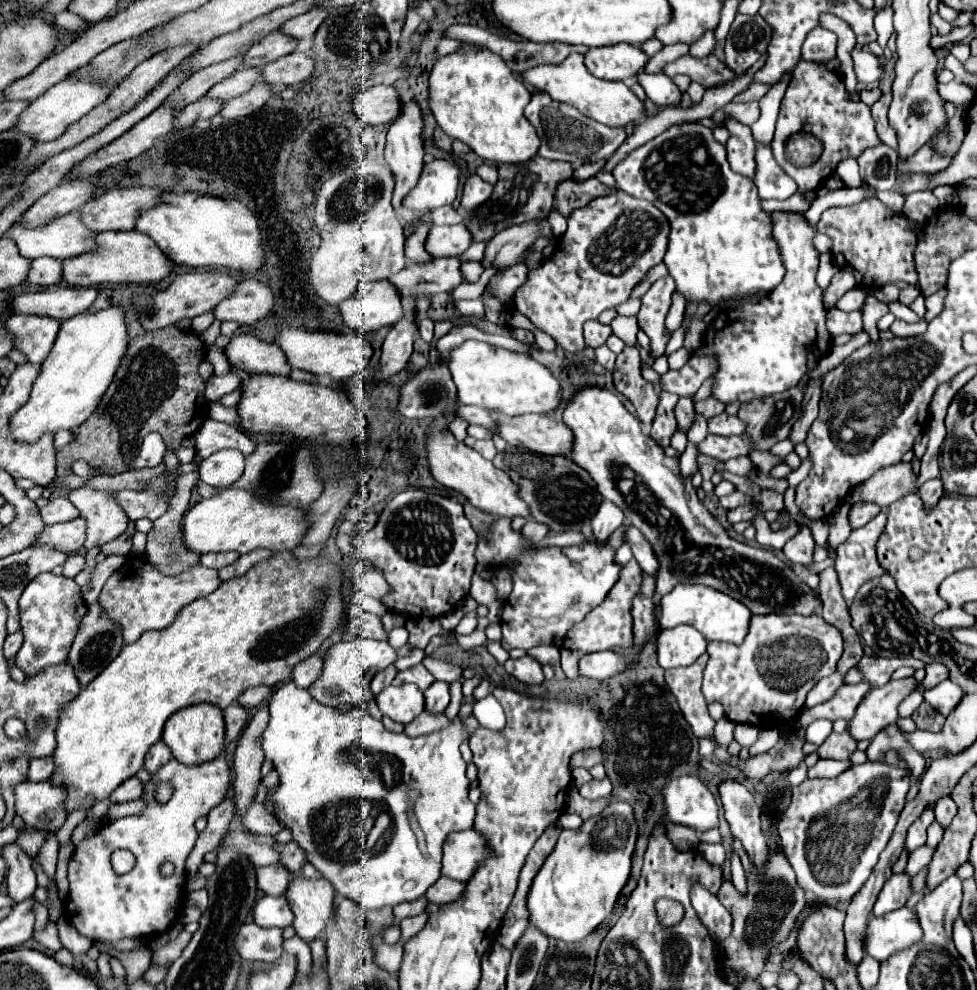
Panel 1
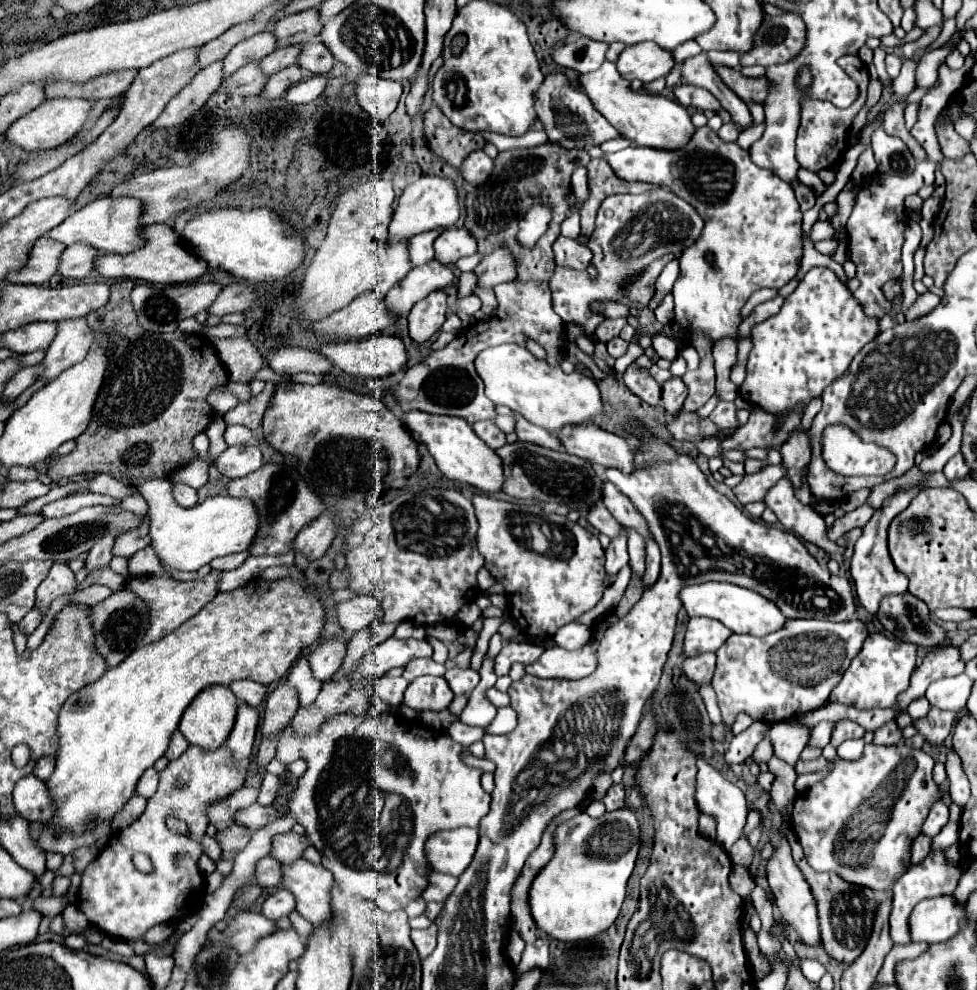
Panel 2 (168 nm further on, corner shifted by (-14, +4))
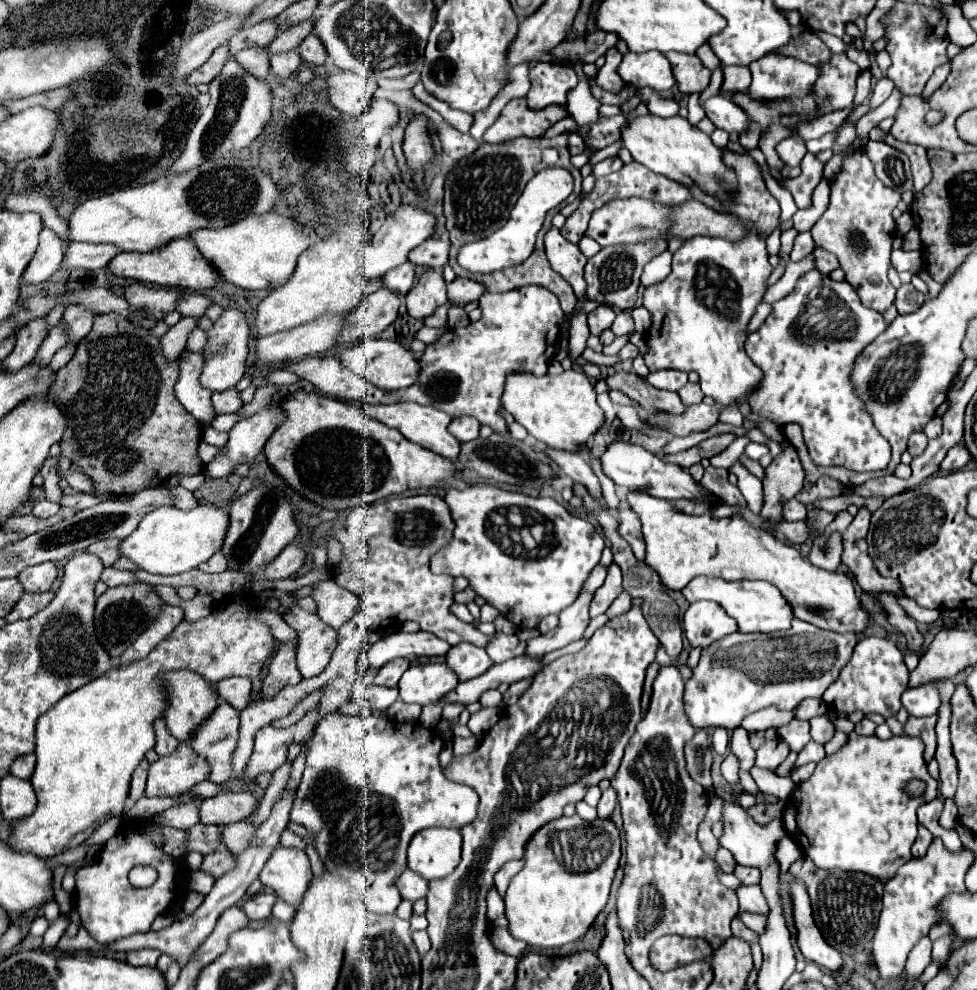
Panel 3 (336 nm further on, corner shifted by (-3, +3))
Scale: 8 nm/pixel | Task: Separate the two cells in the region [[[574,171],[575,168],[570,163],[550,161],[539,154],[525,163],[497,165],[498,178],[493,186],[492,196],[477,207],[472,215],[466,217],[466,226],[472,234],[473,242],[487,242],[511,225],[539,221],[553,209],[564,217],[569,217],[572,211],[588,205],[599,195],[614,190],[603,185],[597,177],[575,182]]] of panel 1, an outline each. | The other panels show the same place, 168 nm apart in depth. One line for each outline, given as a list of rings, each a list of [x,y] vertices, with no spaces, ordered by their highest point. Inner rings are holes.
[[[539,154],[525,163],[497,165],[498,178],[492,196],[466,217],[466,226],[473,242],[487,242],[511,225],[539,221],[546,217],[553,210],[553,194],[558,184],[573,178],[574,171],[570,163],[550,161]]]
[[[597,177],[583,182],[575,182],[573,178],[565,179],[563,183],[558,184],[553,194],[553,209],[559,211],[564,217],[569,217],[572,211],[588,205],[592,199],[613,190],[603,185]]]

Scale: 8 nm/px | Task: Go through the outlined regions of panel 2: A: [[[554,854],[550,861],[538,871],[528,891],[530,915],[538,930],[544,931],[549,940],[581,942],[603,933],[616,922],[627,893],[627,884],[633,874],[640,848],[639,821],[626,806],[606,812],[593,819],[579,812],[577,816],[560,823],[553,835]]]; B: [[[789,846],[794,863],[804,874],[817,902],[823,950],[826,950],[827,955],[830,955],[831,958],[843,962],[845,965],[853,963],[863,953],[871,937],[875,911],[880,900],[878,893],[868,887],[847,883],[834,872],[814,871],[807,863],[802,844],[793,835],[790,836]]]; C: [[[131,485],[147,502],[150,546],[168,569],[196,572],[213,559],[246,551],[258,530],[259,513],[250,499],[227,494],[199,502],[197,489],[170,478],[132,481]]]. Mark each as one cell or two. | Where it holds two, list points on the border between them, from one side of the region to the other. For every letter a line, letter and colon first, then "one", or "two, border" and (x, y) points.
A: one
B: one
C: two, border (172, 481), (170, 493), (179, 505), (189, 507), (199, 502)

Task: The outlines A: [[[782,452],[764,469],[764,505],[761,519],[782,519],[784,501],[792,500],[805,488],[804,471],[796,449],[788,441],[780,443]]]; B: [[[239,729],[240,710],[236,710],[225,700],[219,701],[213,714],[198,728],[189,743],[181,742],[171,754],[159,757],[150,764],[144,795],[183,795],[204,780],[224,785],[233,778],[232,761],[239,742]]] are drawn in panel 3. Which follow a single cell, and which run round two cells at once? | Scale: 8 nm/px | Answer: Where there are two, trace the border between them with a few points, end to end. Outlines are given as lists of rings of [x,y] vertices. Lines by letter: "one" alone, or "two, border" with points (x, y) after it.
A: one
B: two, border (187, 743), (208, 763), (210, 767), (208, 779)

